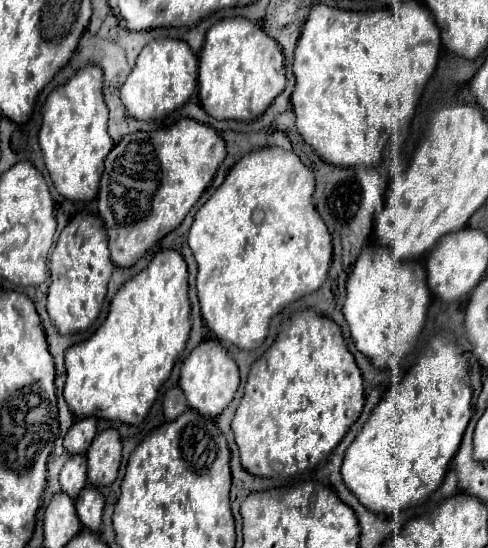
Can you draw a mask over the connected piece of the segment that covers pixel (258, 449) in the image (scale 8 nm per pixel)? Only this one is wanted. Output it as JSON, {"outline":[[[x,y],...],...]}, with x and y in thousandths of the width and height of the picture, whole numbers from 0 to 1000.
{"outline":[[[611,566],[570,602],[566,620],[541,650],[516,664],[500,723],[475,766],[480,803],[492,821],[492,847],[525,869],[586,876],[639,858],[676,832],[713,781],[734,766],[746,741],[746,693],[725,650],[713,642],[693,591],[652,569]]]}

